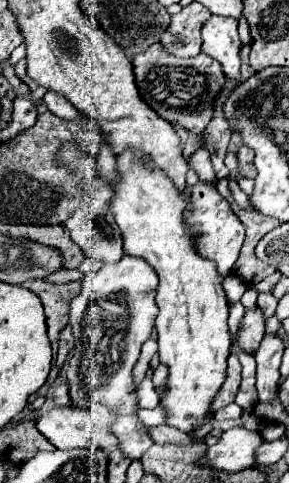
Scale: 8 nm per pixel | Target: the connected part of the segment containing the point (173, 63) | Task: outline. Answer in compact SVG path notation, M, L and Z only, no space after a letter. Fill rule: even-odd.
M153 43L145 53L135 55L131 61L133 61L133 73L135 73L141 99L171 125L177 123L185 125L185 131L189 133L189 139L185 143L185 161L189 161L191 155L201 147L205 129L211 123L215 113L213 103L223 91L225 77L221 65L205 53L199 53L193 59L171 57L159 43ZM163 65L171 69L163 69Z

